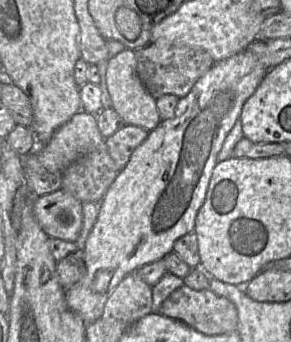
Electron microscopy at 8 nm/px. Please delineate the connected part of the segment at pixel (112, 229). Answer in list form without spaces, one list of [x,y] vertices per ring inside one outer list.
[[[247,48],[215,62],[190,92],[178,100],[174,116],[161,120],[132,152],[128,163],[119,171],[100,202],[97,220],[83,250],[85,274],[71,288],[65,289],[68,307],[86,324],[101,319],[107,299],[126,275],[136,272],[143,265],[163,259],[173,252],[178,238],[194,231],[197,212],[204,203],[211,174],[218,162],[218,152],[240,118],[243,104],[255,92],[268,70]]]

